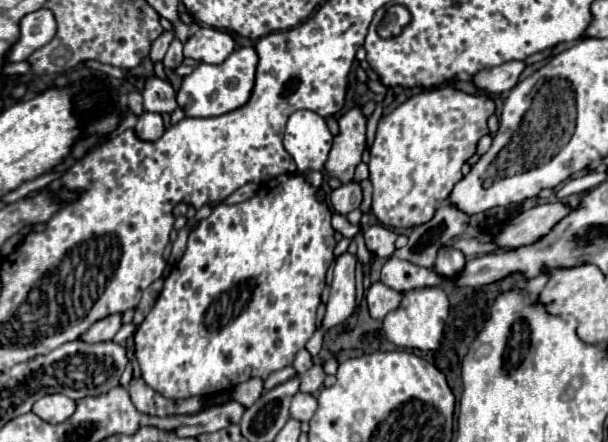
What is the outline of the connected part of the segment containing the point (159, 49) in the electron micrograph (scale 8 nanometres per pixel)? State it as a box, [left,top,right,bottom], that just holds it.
[151,31,175,63]

